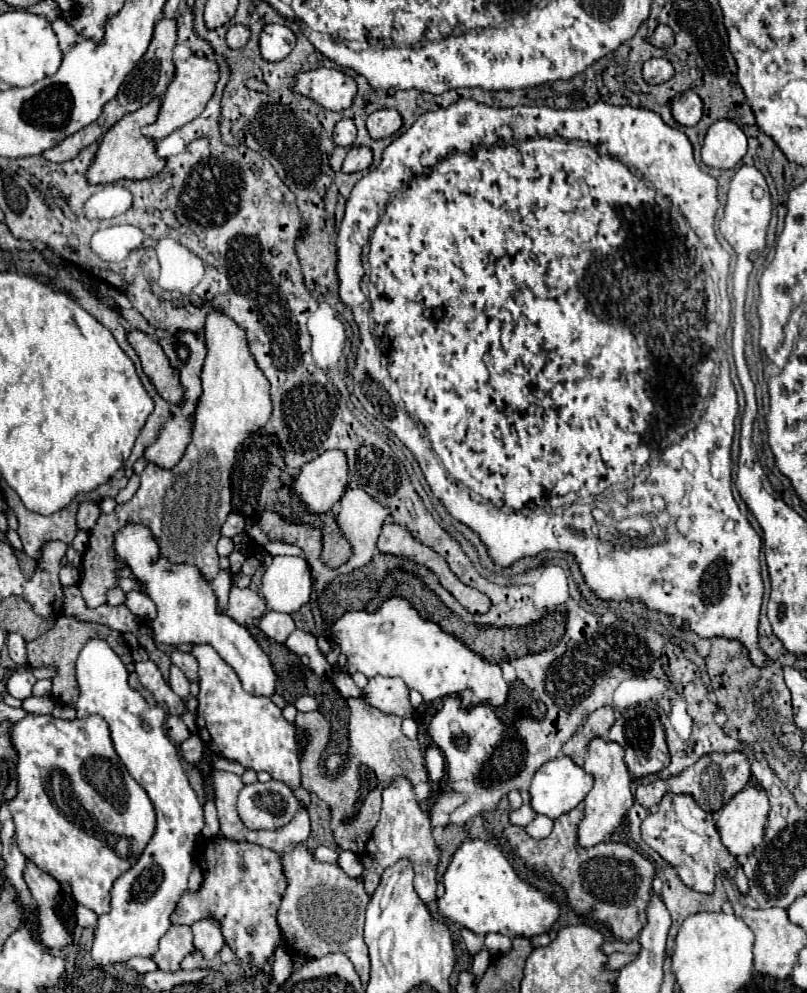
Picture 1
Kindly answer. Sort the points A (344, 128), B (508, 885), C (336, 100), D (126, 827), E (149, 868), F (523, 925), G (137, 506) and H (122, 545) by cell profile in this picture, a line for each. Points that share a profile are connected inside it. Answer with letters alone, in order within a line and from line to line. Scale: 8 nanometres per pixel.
A
B F
C
D
E
G
H

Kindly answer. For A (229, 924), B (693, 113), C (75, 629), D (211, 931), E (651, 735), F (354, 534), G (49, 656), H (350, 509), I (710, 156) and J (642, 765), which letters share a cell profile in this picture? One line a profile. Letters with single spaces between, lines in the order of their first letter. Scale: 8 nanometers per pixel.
A
B
C G
D
E J
F H
I

